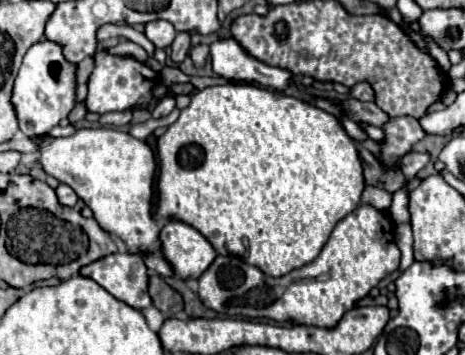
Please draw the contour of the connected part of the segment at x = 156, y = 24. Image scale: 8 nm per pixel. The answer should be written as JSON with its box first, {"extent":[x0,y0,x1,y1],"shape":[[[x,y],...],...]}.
{"extent":[145,19,177,49],"shape":[[[157,19],[157,21],[149,21],[145,23],[145,37],[157,47],[157,49],[165,49],[173,43],[177,31],[173,29],[173,25],[169,25],[169,21]]]}

